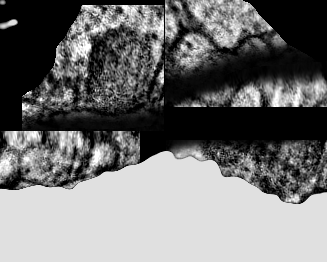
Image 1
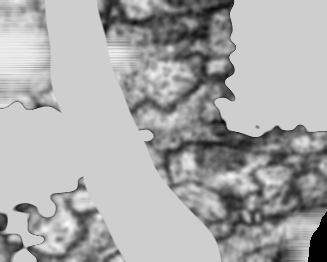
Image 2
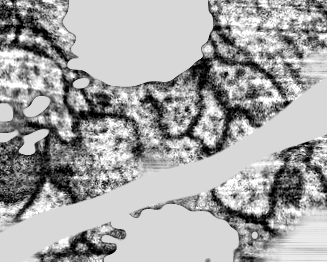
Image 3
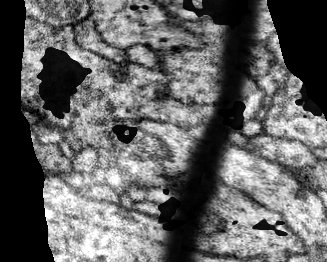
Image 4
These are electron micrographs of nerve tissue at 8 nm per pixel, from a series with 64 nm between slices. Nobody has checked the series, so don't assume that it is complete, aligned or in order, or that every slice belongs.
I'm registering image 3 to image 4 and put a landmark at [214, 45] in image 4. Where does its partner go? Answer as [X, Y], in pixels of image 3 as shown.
[76, 146]

